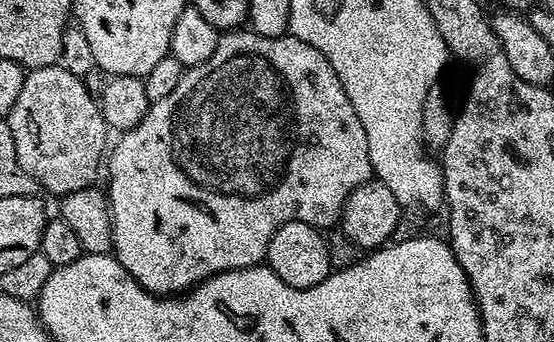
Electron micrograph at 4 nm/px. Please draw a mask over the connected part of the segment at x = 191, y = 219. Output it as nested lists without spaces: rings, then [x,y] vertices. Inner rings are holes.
[[[249,28],[222,33],[217,39],[211,60],[188,67],[175,92],[171,92],[167,100],[152,103],[147,116],[143,116],[139,125],[124,131],[118,138],[121,139],[118,140],[113,155],[111,150],[107,158],[107,197],[113,225],[112,255],[119,260],[119,264],[123,264],[123,268],[127,268],[127,272],[143,289],[158,296],[181,296],[212,274],[262,265],[266,261],[265,253],[271,244],[271,236],[275,236],[275,232],[279,232],[279,228],[288,222],[302,222],[318,228],[336,227],[341,221],[341,210],[351,192],[355,192],[359,184],[374,177],[371,156],[367,152],[367,132],[363,132],[363,124],[359,124],[359,116],[355,116],[355,108],[351,108],[351,100],[347,100],[343,84],[339,84],[335,68],[331,68],[323,55],[303,40],[292,36],[268,38],[253,33]]]

